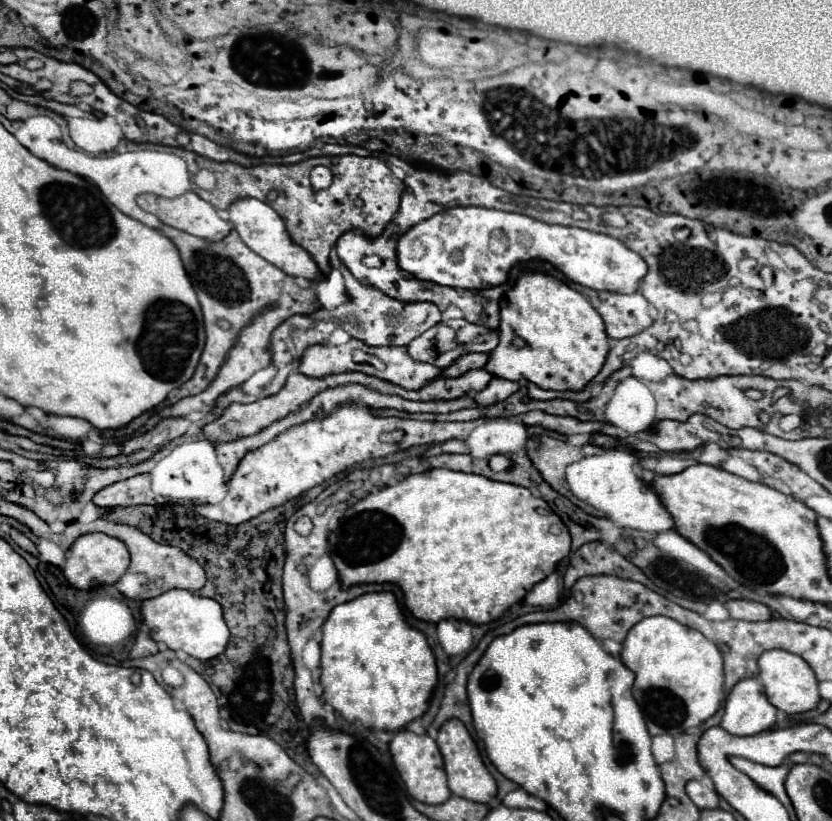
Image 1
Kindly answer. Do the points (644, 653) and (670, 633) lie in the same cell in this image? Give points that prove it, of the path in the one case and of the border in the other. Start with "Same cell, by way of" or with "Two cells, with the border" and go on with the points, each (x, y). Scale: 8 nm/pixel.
Same cell, by way of (661, 635)

